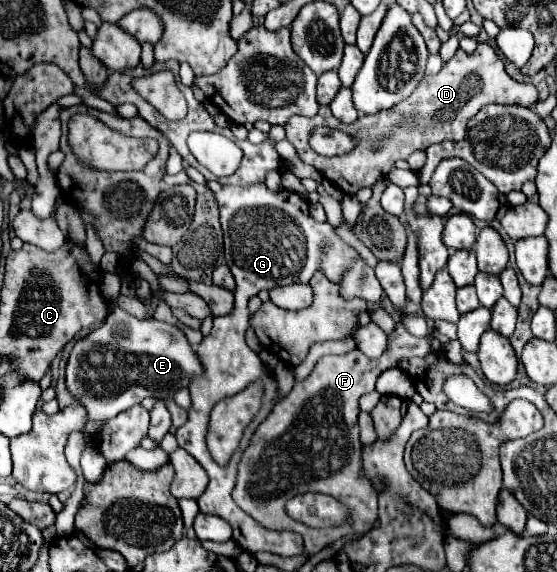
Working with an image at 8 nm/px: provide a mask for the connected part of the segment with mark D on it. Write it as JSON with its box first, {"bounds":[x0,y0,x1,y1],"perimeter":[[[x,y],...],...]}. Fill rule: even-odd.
{"bounds":[284,43,538,195],"perimeter":[[[478,43],[472,55],[458,49],[454,57],[448,63],[444,63],[440,73],[424,77],[408,99],[404,99],[402,103],[394,105],[388,111],[362,115],[356,123],[344,125],[332,117],[328,107],[320,107],[318,115],[312,119],[298,117],[298,115],[290,117],[284,129],[286,129],[286,139],[296,147],[304,163],[316,167],[342,193],[354,195],[358,189],[372,187],[380,177],[388,175],[388,171],[394,167],[394,161],[408,159],[414,151],[424,151],[432,143],[440,143],[448,139],[460,141],[466,135],[466,123],[482,107],[490,103],[532,107],[536,101],[538,101],[538,91],[534,85],[518,83],[506,73],[498,47],[488,43]],[[318,127],[350,133],[352,137],[358,137],[358,145],[352,149],[352,153],[346,155],[336,155],[336,157],[320,155],[310,147],[310,133]]]}

